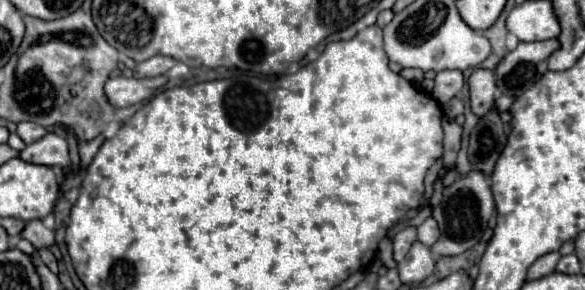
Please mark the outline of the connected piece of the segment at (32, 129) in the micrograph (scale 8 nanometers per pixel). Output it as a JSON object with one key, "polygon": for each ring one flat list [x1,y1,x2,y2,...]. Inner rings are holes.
{"polygon":[[20,122,16,134,18,134,26,144,32,144,34,140,42,138,44,134,48,134,48,130,42,128,40,124,34,124,34,122]]}

